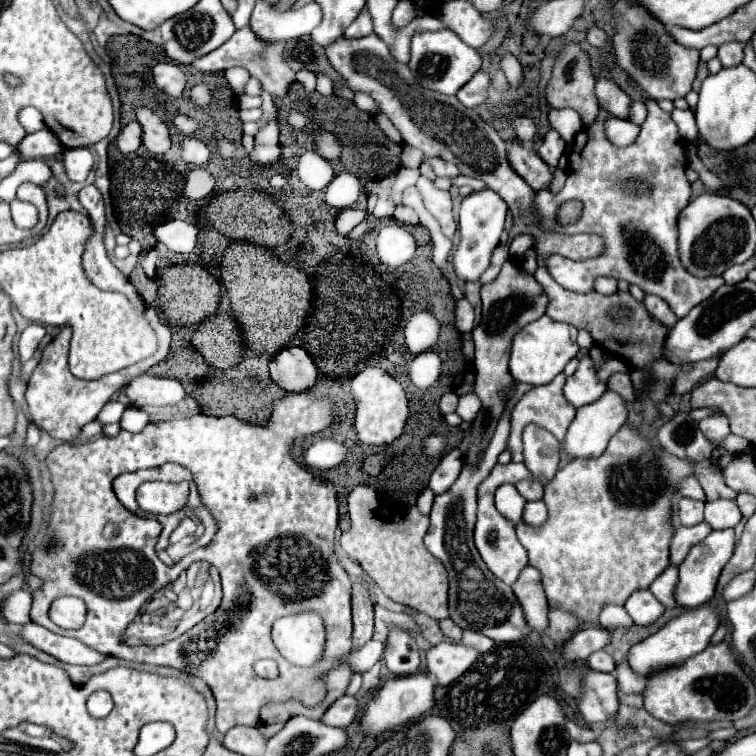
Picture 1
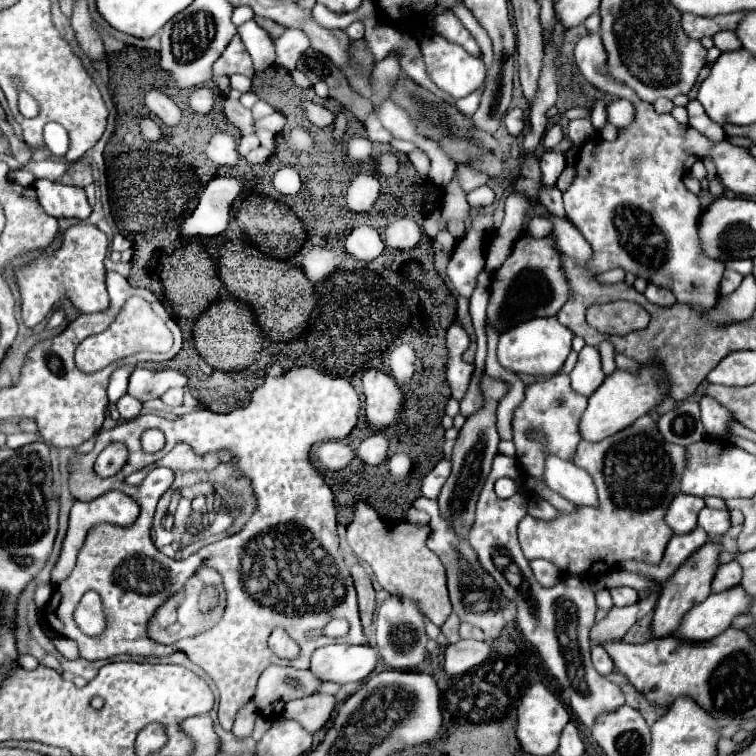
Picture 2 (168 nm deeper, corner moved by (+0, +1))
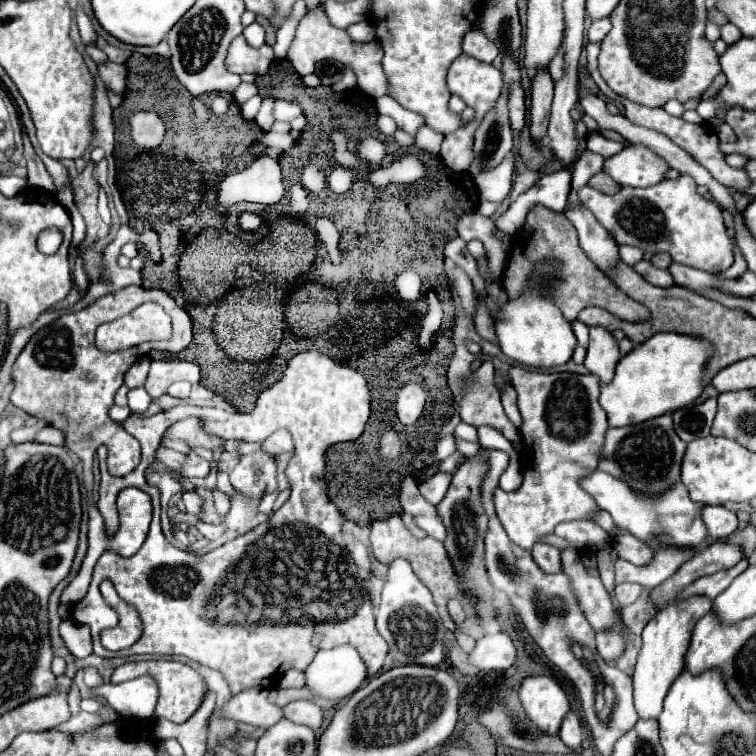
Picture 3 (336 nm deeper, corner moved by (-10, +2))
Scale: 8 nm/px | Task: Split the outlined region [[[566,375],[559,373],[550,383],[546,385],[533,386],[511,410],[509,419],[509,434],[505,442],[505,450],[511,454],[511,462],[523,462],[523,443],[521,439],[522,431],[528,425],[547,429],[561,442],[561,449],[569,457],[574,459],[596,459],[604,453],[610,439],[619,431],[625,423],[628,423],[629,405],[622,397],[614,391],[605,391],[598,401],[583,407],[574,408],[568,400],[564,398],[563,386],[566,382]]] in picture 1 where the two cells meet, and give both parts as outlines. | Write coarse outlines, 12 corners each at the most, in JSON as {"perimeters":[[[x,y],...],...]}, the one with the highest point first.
{"perimeters":[[[566,375],[533,386],[511,410],[505,450],[523,462],[522,431],[547,429],[563,442],[575,417]],[[614,391],[577,408],[561,449],[596,459],[628,423]]]}

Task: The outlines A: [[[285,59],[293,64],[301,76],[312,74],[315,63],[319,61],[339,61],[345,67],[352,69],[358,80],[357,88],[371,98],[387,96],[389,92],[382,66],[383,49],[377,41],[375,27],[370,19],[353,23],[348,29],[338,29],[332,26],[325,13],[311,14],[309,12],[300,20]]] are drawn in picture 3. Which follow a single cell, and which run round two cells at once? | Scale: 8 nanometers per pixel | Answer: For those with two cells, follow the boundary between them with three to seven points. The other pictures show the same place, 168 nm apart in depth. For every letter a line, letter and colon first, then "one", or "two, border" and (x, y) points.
A: two, border (345, 29), (350, 38), (356, 43), (363, 43), (372, 39), (376, 40)

